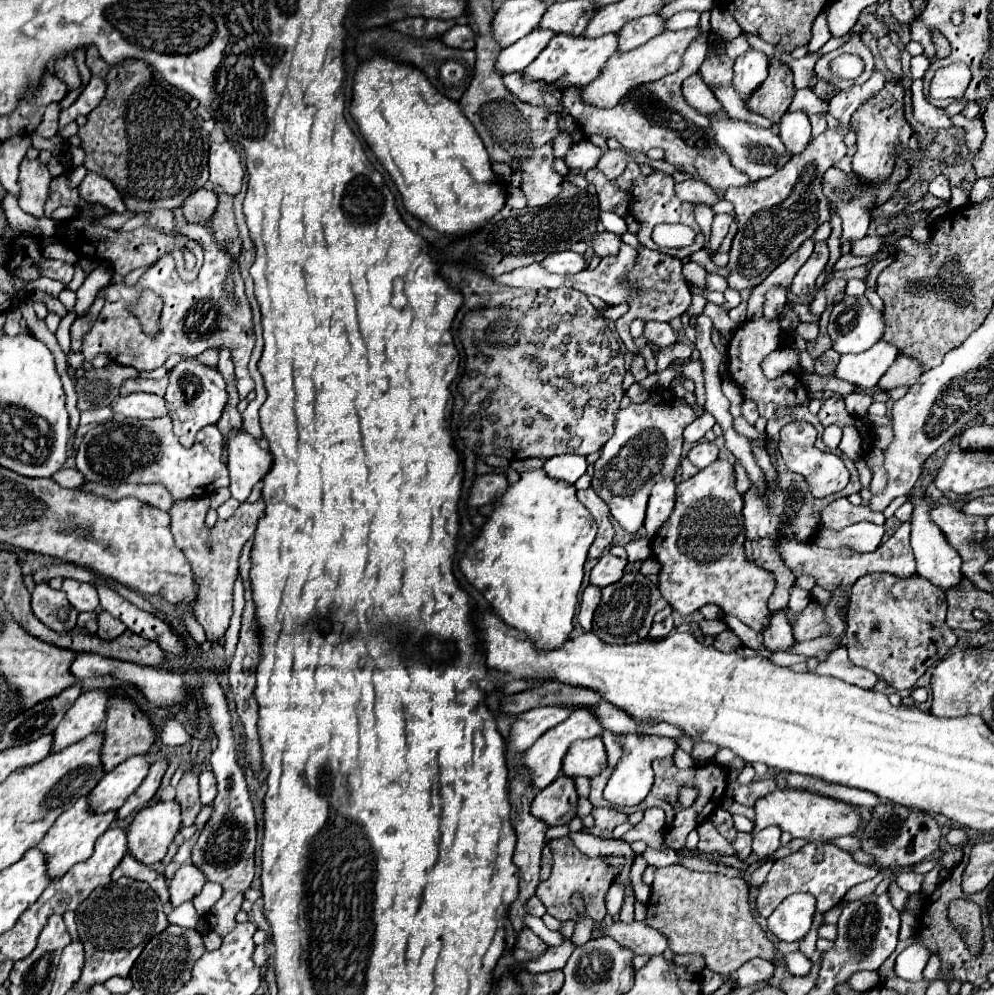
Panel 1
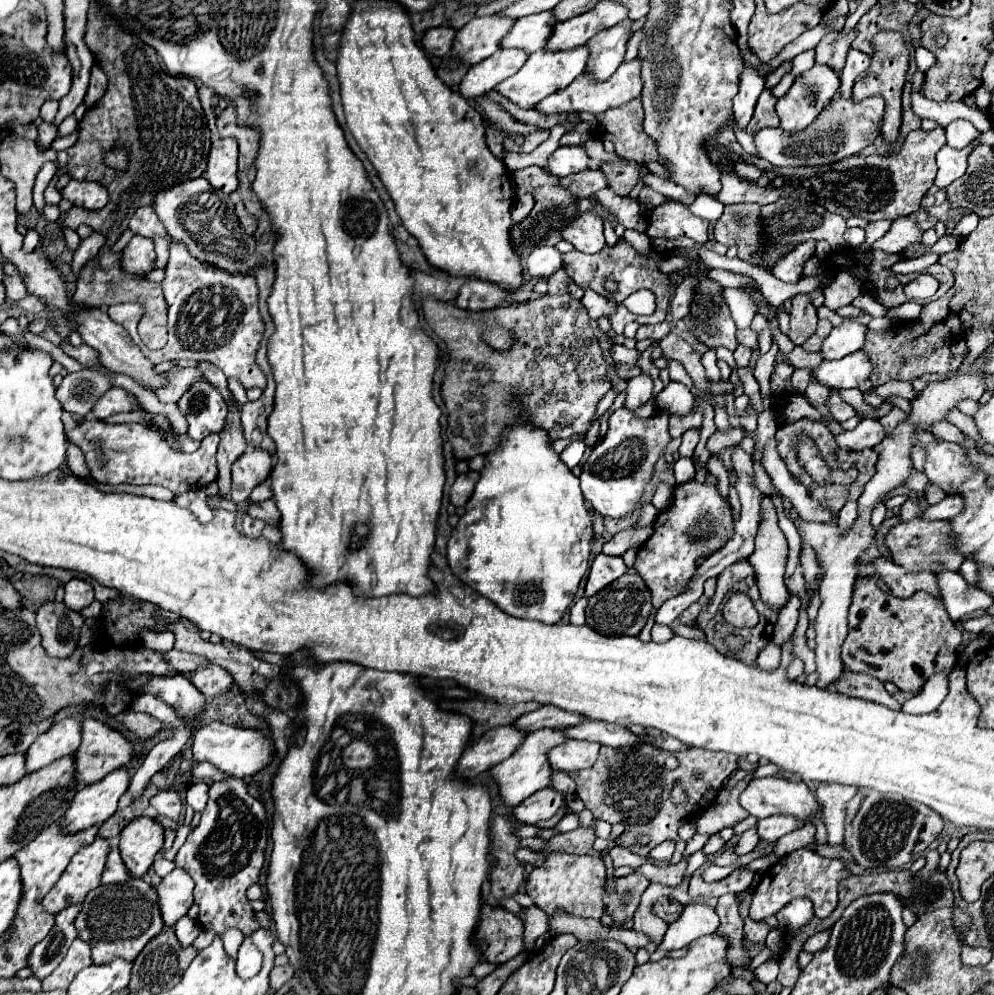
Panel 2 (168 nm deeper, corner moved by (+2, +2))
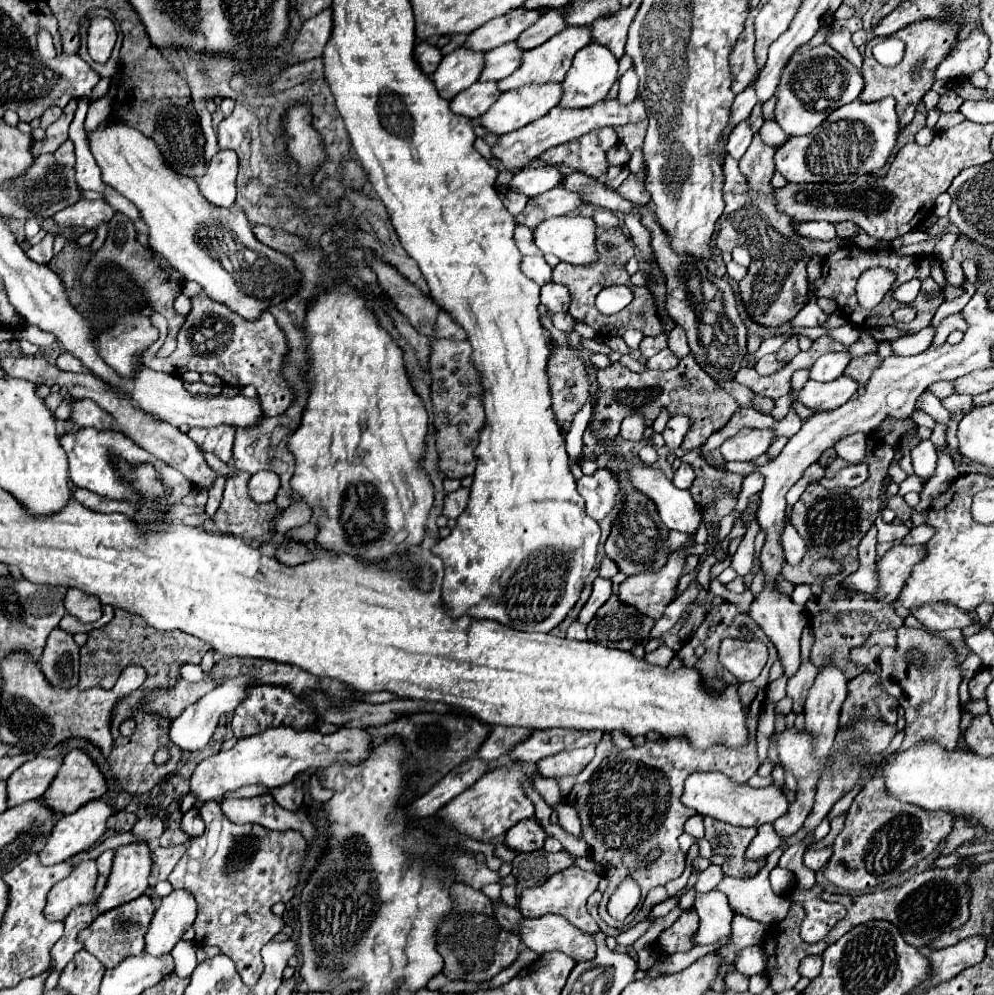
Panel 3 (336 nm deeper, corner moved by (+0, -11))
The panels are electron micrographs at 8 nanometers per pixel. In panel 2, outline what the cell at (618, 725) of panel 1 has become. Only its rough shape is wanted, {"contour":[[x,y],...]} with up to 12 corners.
{"contour":[[542,706],[514,724],[528,732],[540,726],[564,728],[590,720],[556,706]]}

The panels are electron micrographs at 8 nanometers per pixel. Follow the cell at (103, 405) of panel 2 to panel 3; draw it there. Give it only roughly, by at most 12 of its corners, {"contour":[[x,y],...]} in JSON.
{"contour":[[90,399],[70,405],[78,427],[110,429],[112,417]]}

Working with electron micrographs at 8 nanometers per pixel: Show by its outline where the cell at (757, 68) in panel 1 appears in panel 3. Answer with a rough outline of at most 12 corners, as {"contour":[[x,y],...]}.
{"contour":[[748,121],[732,131],[726,153],[740,161],[752,141]]}

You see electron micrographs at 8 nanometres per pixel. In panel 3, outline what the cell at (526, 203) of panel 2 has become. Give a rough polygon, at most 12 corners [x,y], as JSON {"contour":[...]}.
{"contour":[[516,227],[514,239],[522,255],[542,255],[532,231]]}

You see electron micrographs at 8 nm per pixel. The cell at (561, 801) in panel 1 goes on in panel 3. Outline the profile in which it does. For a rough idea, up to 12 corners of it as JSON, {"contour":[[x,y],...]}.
{"contour":[[534,817],[506,831],[506,847],[518,853],[542,849],[546,833]]}

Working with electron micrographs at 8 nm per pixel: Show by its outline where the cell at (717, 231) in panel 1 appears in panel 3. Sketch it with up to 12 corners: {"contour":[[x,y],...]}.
{"contour":[[680,325],[668,335],[668,349],[678,359],[690,355]]}

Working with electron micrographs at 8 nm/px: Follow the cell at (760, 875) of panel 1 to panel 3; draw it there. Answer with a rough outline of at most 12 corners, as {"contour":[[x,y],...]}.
{"contour":[[760,945],[742,949],[734,961],[746,977],[762,973],[766,957]]}

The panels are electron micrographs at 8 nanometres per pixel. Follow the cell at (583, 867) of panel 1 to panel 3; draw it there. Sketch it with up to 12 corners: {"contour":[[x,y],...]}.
{"contour":[[572,867],[536,889],[518,909],[530,919],[556,913],[580,931],[596,933],[586,899],[596,873]]}

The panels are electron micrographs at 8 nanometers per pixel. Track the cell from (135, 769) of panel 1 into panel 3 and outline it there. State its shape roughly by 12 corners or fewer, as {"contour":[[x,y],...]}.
{"contour":[[102,799],[64,815],[38,853],[54,865],[90,849],[114,809]]}

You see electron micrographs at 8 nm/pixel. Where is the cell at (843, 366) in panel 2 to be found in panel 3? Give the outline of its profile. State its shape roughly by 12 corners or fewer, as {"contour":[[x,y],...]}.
{"contour":[[838,377],[806,381],[796,401],[810,411],[832,411],[858,391],[858,381]]}

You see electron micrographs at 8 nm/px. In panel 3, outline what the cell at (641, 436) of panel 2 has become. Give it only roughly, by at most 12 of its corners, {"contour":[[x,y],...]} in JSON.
{"contour":[[614,473],[584,475],[578,493],[586,513],[602,521],[614,509],[620,487]]}

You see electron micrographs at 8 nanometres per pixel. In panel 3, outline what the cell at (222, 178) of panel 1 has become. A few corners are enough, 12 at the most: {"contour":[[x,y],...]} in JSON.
{"contour":[[218,151],[196,179],[200,193],[218,207],[236,199],[238,155]]}

